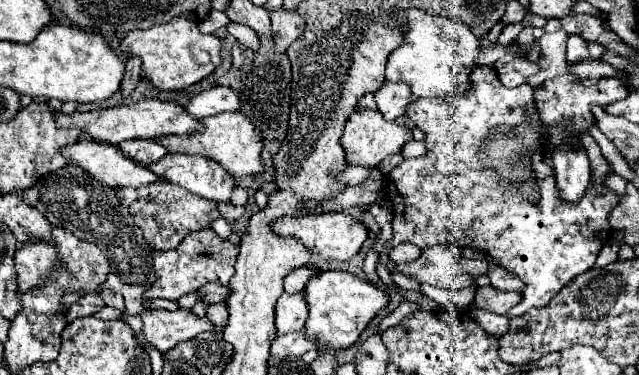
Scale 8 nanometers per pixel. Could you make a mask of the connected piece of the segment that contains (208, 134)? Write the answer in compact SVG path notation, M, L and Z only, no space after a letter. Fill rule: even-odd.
M224 112L216 116L208 116L200 120L204 124L202 132L192 132L184 136L162 136L158 142L168 152L180 152L180 154L200 154L206 158L216 160L222 164L232 176L246 176L246 174L258 174L264 172L264 164L260 158L262 152L262 132L240 112Z

